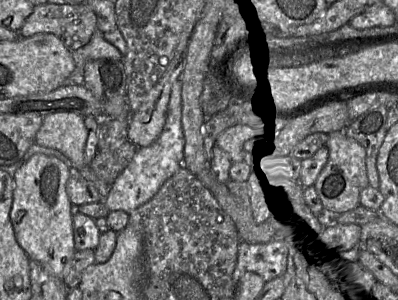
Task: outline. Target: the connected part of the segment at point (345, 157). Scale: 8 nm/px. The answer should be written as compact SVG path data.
M344 131L330 133L326 146L329 149L328 161L319 173L314 186L329 215L339 215L360 205L360 193L369 185L366 151L356 140L349 138Z

